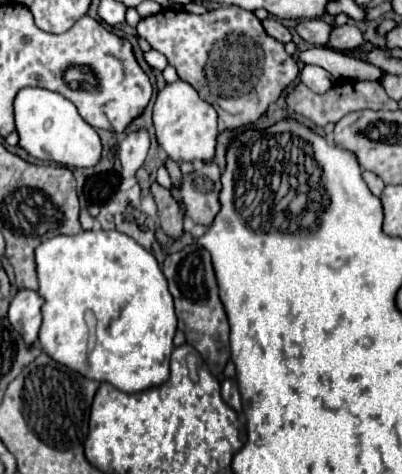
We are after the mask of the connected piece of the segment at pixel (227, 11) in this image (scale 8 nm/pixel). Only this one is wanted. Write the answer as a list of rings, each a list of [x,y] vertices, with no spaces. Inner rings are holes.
[[[238,6],[210,10],[200,16],[166,8],[154,16],[142,18],[136,32],[168,58],[178,76],[196,88],[202,100],[214,106],[228,130],[258,122],[268,106],[274,104],[300,74],[296,58],[284,50],[284,44],[266,34],[254,12]]]

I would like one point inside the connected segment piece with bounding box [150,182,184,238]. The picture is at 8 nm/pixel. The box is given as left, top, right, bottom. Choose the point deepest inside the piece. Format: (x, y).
(170, 216)

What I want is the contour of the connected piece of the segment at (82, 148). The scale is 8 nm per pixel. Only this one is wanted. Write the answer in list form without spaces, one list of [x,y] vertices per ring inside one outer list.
[[[34,86],[22,88],[14,98],[14,122],[20,138],[18,146],[38,160],[62,166],[96,166],[102,158],[98,132],[78,114],[70,100],[52,90]]]

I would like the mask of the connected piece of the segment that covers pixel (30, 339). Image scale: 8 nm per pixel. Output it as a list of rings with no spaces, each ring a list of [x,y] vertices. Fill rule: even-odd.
[[[18,290],[10,304],[8,318],[16,330],[24,336],[28,344],[34,344],[38,340],[38,330],[42,324],[40,308],[44,304],[44,298],[40,298],[34,290]]]

